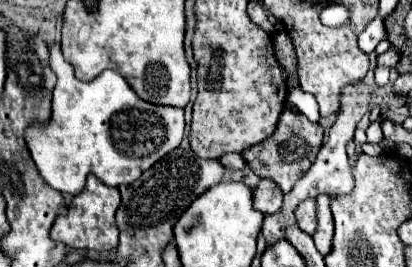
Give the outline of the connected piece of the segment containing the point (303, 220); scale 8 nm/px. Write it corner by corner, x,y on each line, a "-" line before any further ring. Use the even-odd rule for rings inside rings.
304,200
298,208
296,208
296,220
302,232
306,234
314,234
318,220
316,220
316,202
314,200

